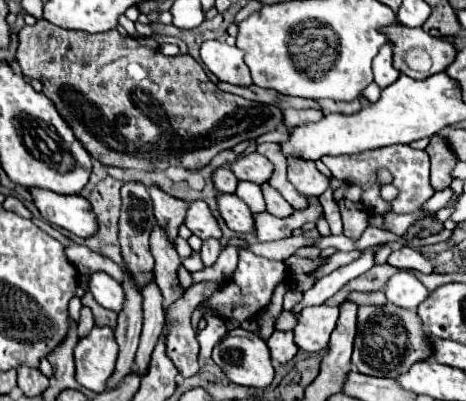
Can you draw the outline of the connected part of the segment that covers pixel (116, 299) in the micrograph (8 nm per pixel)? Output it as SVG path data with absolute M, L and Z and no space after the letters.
M103 271L91 273L89 275L89 291L93 293L95 301L99 305L103 305L105 309L111 309L117 313L121 311L123 289L113 277L107 277L107 273L103 273Z

